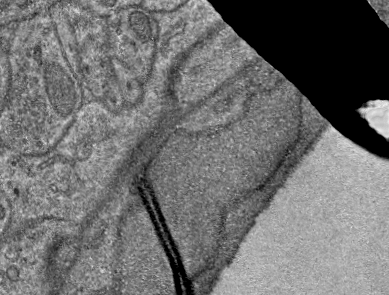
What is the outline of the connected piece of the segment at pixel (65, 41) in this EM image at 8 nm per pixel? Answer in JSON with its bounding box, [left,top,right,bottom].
[48,2,84,83]

